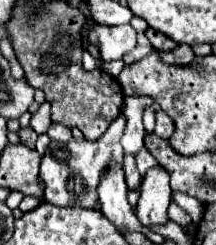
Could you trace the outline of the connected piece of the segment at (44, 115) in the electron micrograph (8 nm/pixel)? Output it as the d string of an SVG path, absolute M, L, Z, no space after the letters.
M45 101L45 103L39 107L39 111L33 115L31 127L33 127L37 133L45 133L49 125L51 125L51 103Z

